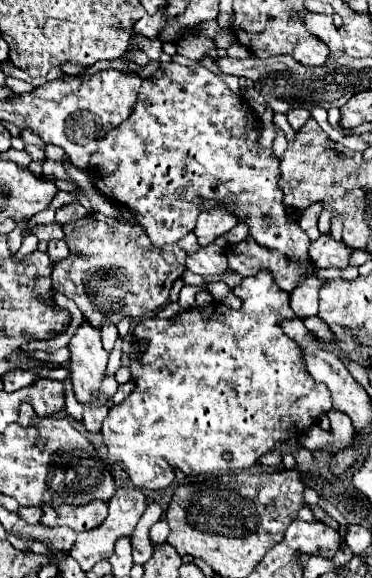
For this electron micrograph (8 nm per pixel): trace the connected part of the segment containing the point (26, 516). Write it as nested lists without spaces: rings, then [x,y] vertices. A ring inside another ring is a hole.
[[[20,507],[18,515],[20,515],[26,523],[30,523],[30,525],[38,525],[40,519],[42,519],[42,509],[40,509],[40,507]]]

